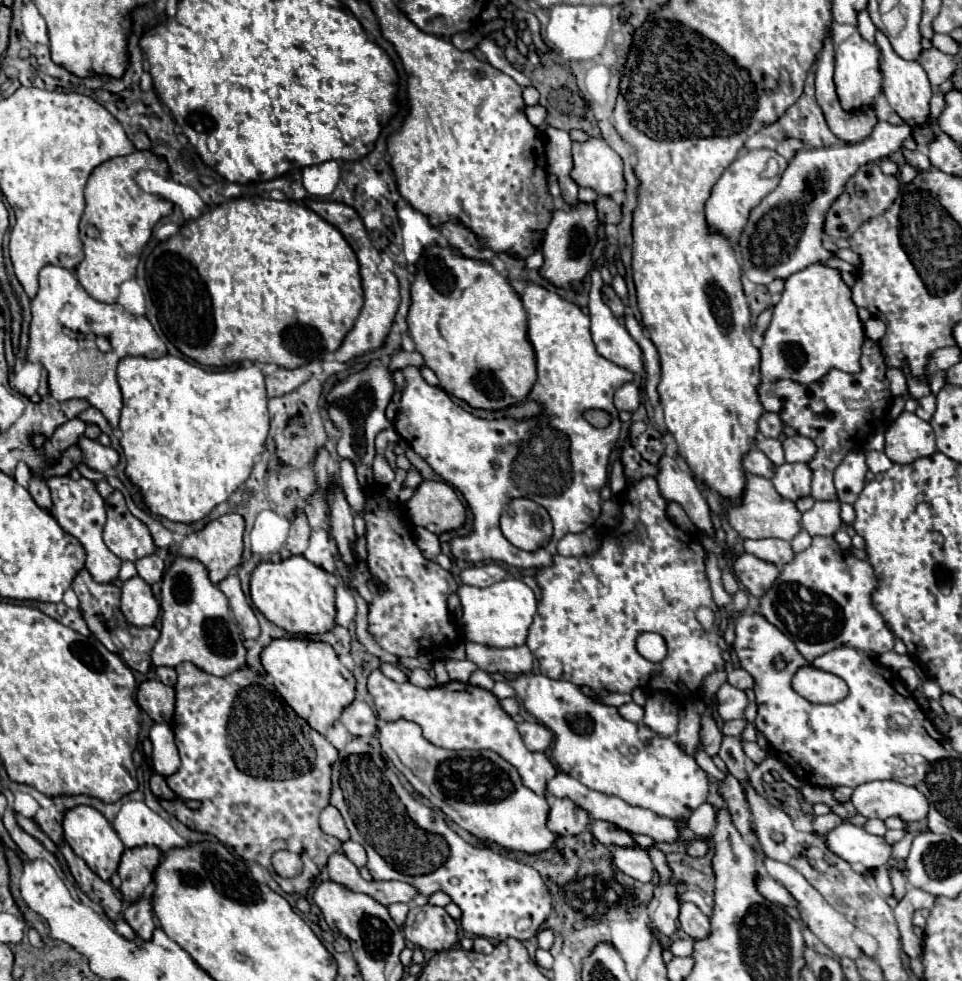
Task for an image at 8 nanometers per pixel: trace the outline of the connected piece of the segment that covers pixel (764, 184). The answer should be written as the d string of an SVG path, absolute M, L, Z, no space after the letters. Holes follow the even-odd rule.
M770 148L744 150L744 152L724 170L724 174L720 176L720 180L718 180L718 182L714 184L714 188L712 188L712 194L710 194L708 202L706 202L706 220L708 220L708 224L710 224L716 232L728 236L728 238L736 244L738 238L740 238L740 232L742 232L742 228L744 228L744 224L746 224L746 220L748 220L750 208L758 206L760 200L762 200L766 194L770 194L770 192L778 186L778 182L780 182L780 178L782 178L782 172L786 170L786 166L788 166L788 162L786 162L776 150L770 150ZM772 160L778 164L778 170L776 170L774 176L768 176L766 170L768 170L768 166L770 166L768 162L772 162Z

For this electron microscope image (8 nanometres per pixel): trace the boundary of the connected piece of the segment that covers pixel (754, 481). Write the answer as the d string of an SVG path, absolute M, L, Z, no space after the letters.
M746 472L746 486L742 492L742 500L738 502L722 502L724 514L730 522L730 526L742 536L742 538L782 538L792 540L800 532L800 512L794 506L794 502L784 500L778 496L776 488L768 478L754 476Z

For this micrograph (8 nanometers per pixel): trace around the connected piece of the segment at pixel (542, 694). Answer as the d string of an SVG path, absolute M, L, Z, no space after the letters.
M494 672L490 676L492 680L510 684L526 712L554 734L552 762L584 786L608 796L618 796L630 806L652 810L670 820L688 820L688 816L706 802L708 774L676 740L658 736L644 724L624 720L616 706L608 706L600 698L590 698L580 686L566 680L552 680L542 674L506 678L506 674Z

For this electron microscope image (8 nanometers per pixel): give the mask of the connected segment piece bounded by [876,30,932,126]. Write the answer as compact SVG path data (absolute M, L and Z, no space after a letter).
M876 32L876 46L882 52L882 62L880 62L880 70L882 70L882 90L886 94L888 104L902 116L904 122L908 122L910 126L920 126L926 122L928 116L928 100L932 96L932 86L926 78L924 68L916 62L916 60L902 60L890 46L888 38L884 36L884 32Z

